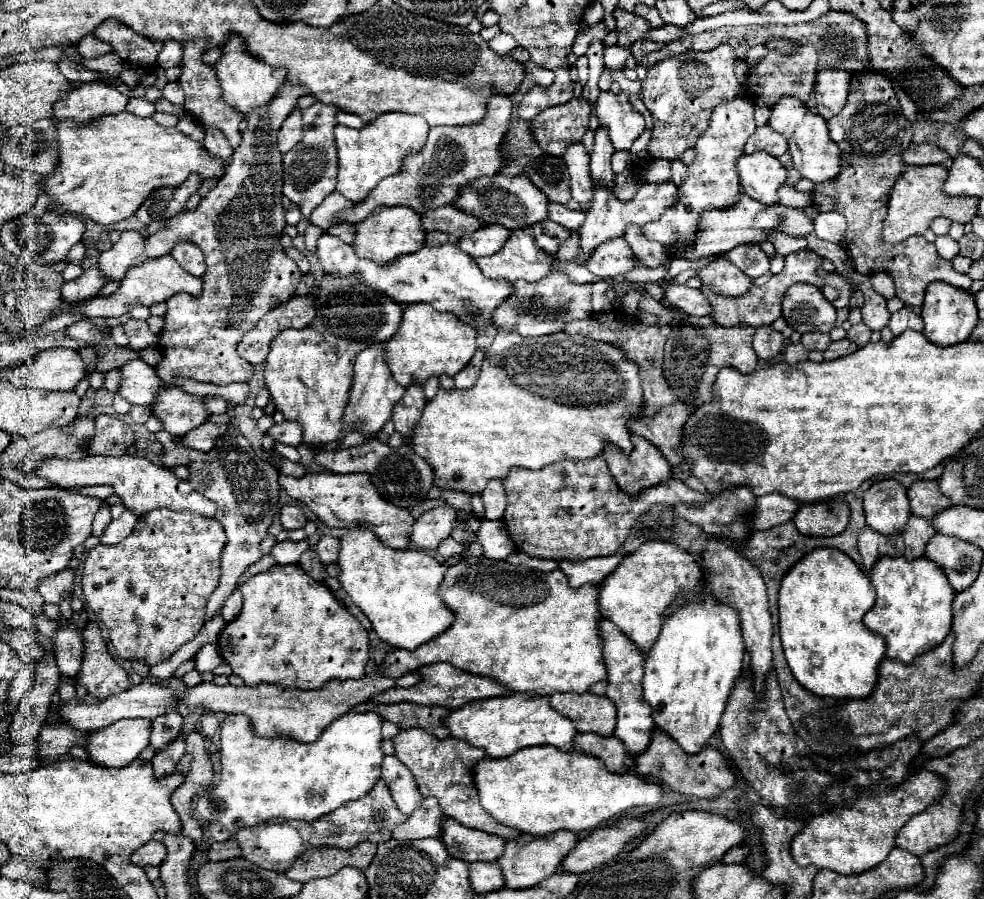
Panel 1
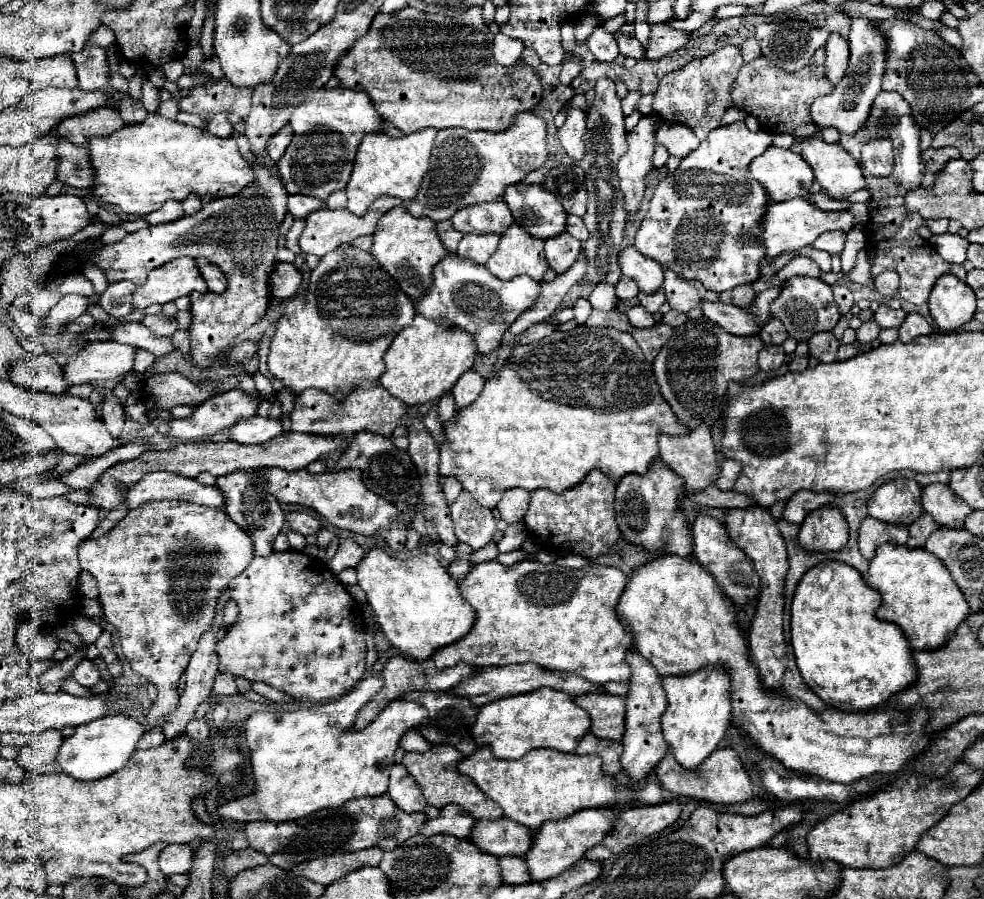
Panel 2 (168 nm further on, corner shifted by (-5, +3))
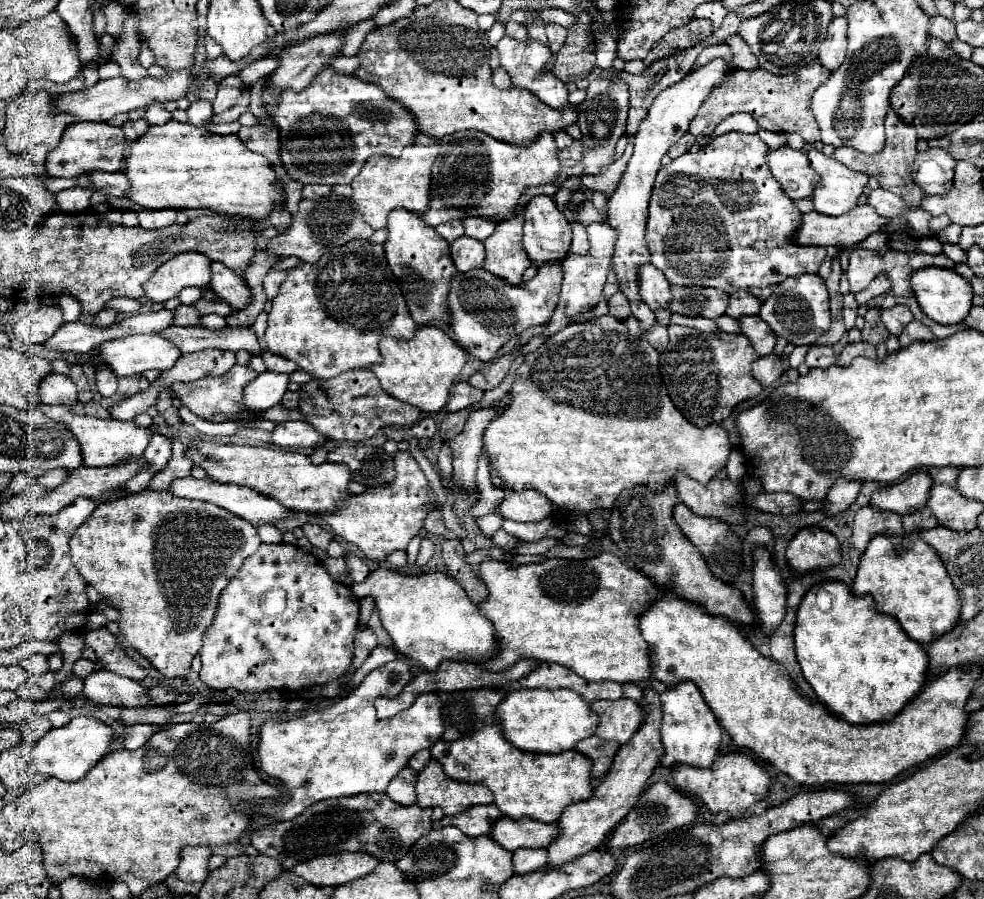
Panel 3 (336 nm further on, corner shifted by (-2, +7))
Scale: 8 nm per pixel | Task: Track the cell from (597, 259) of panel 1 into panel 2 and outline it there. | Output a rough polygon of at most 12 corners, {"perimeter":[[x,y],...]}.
{"perimeter":[[633,246],[619,254],[623,276],[641,292],[663,286],[661,264],[637,254]]}

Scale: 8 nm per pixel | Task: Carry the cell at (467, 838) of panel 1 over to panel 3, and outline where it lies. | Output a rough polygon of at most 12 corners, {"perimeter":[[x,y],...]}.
{"perimeter":[[502,816],[488,836],[510,852],[546,848],[558,826]]}

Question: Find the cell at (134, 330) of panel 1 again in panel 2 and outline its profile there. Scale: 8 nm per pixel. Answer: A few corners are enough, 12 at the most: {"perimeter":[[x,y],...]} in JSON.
{"perimeter":[[167,314],[145,316],[143,324],[155,334],[175,334],[177,320]]}

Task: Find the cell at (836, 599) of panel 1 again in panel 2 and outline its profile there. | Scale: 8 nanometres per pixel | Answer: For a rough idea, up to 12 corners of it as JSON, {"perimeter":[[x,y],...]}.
{"perimeter":[[851,566],[809,570],[791,644],[831,708],[867,712],[917,682],[903,630]]}

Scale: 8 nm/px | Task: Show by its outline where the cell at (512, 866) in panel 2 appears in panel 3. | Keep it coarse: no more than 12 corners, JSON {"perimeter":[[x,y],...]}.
{"perimeter":[[518,848],[512,852],[516,874],[546,866],[546,850]]}

